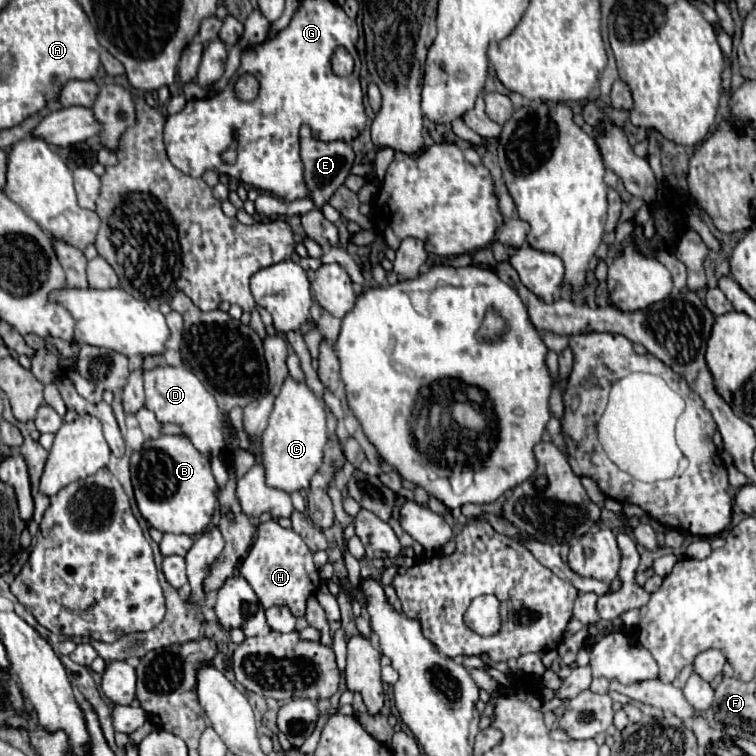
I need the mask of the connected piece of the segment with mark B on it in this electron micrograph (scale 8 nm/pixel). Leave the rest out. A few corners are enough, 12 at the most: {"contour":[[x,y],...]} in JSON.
{"contour":[[187,437],[131,455],[141,515],[163,533],[211,527],[217,483]]}

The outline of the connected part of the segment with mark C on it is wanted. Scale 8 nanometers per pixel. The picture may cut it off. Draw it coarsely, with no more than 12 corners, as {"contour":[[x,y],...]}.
{"contour":[[285,379],[261,435],[265,483],[309,487],[327,443],[325,403]]}

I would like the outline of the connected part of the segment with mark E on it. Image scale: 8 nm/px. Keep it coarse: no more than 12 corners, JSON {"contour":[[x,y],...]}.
{"contour":[[301,127],[303,179],[321,209],[345,183],[355,153]]}

